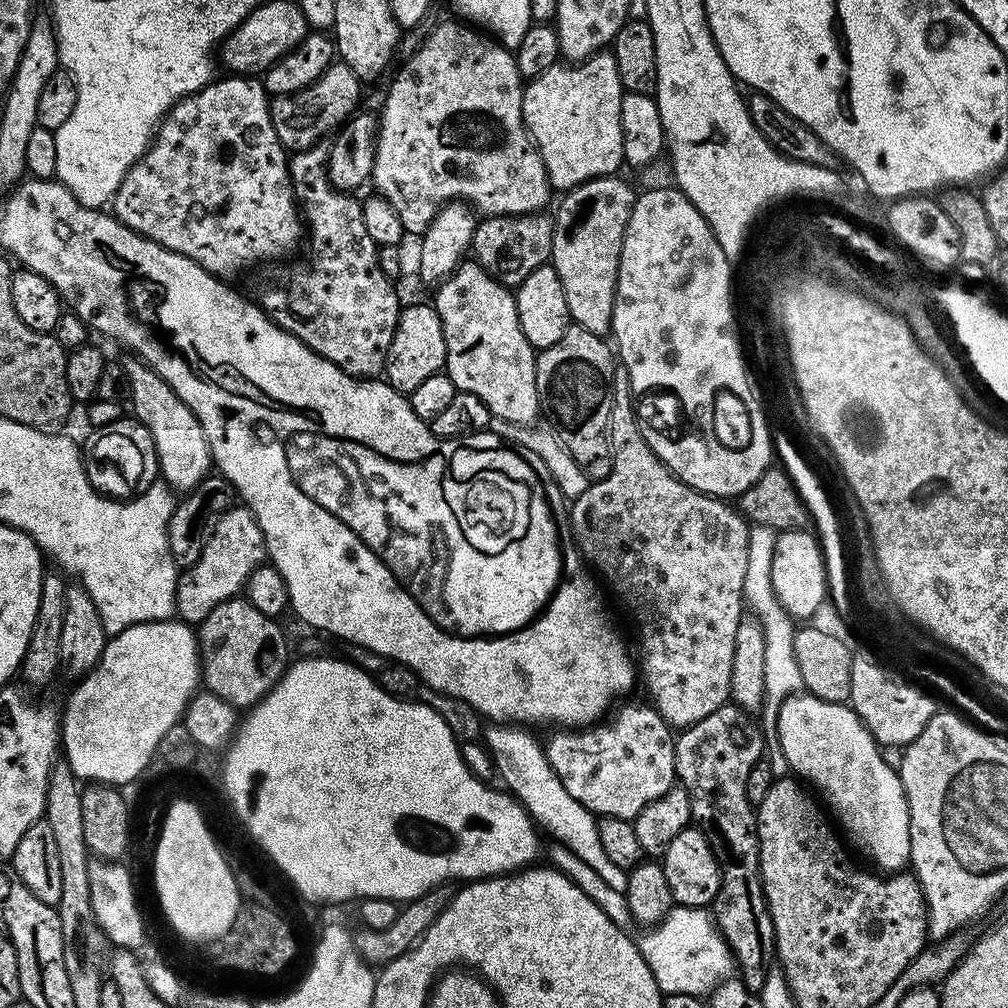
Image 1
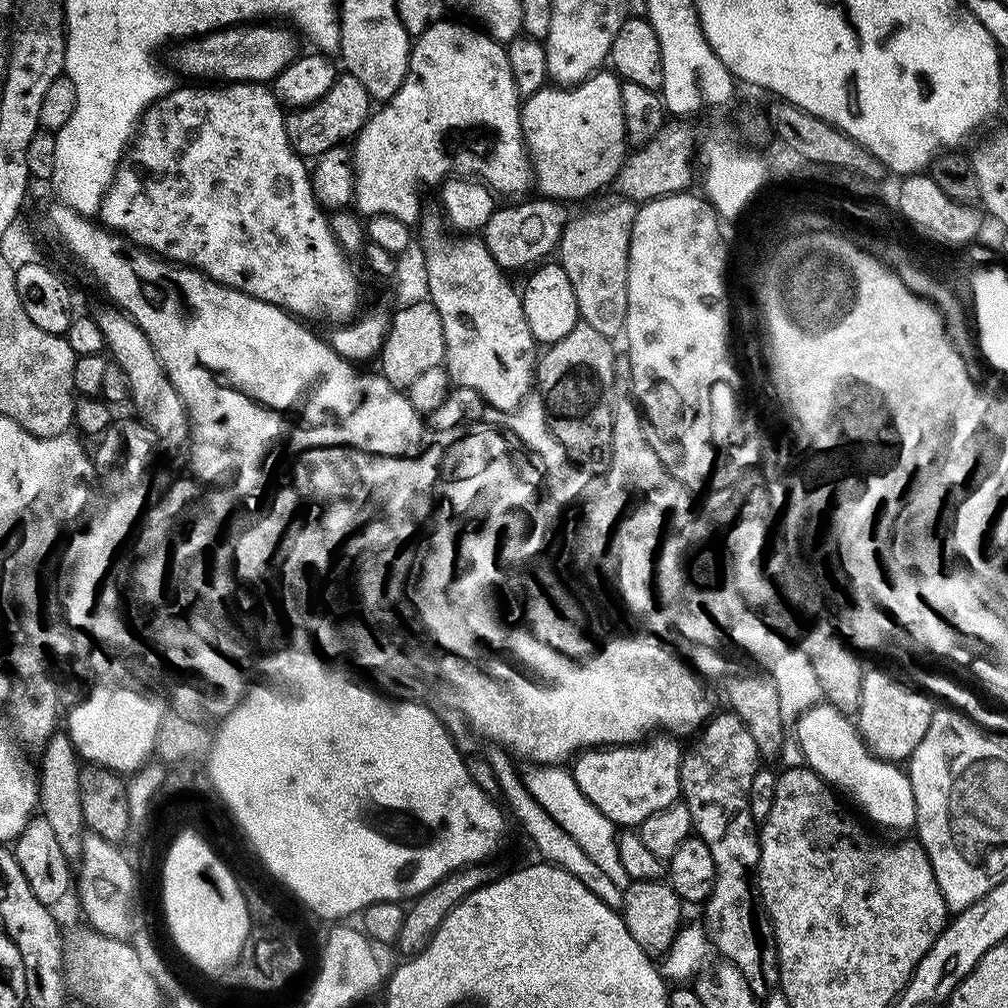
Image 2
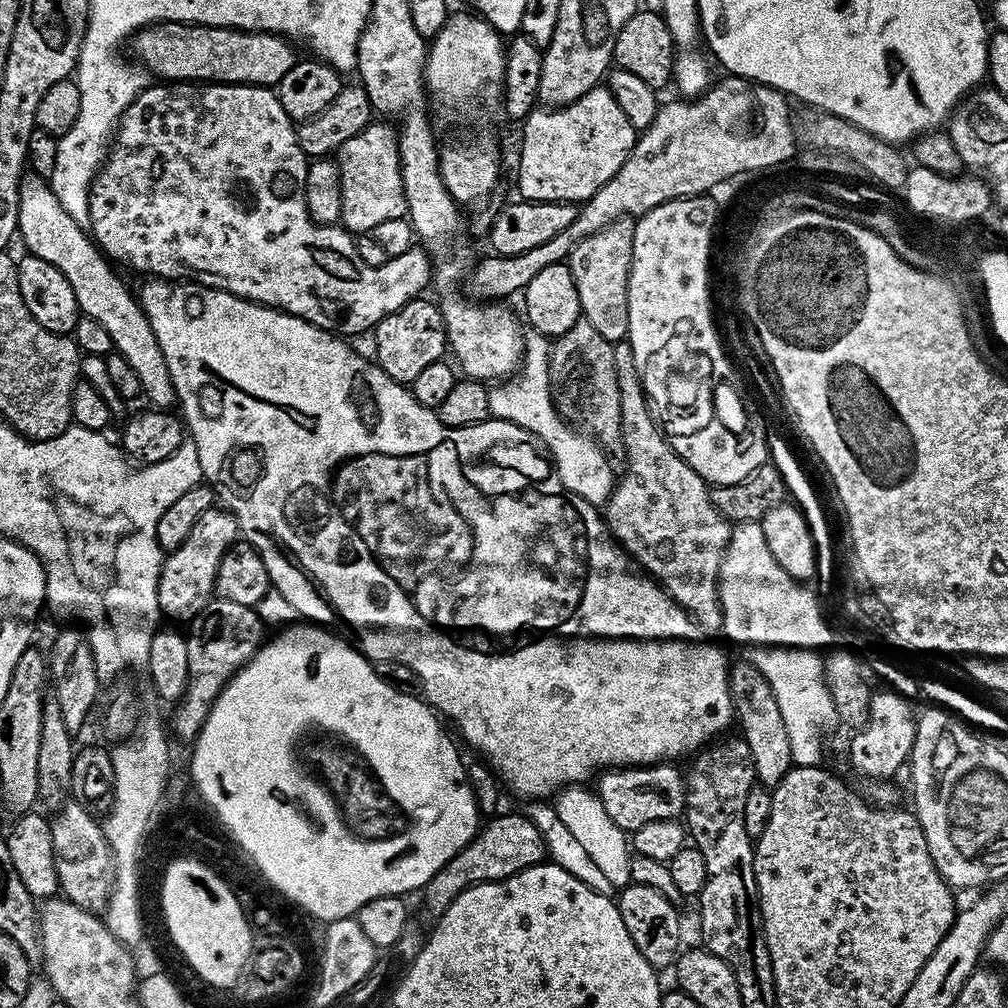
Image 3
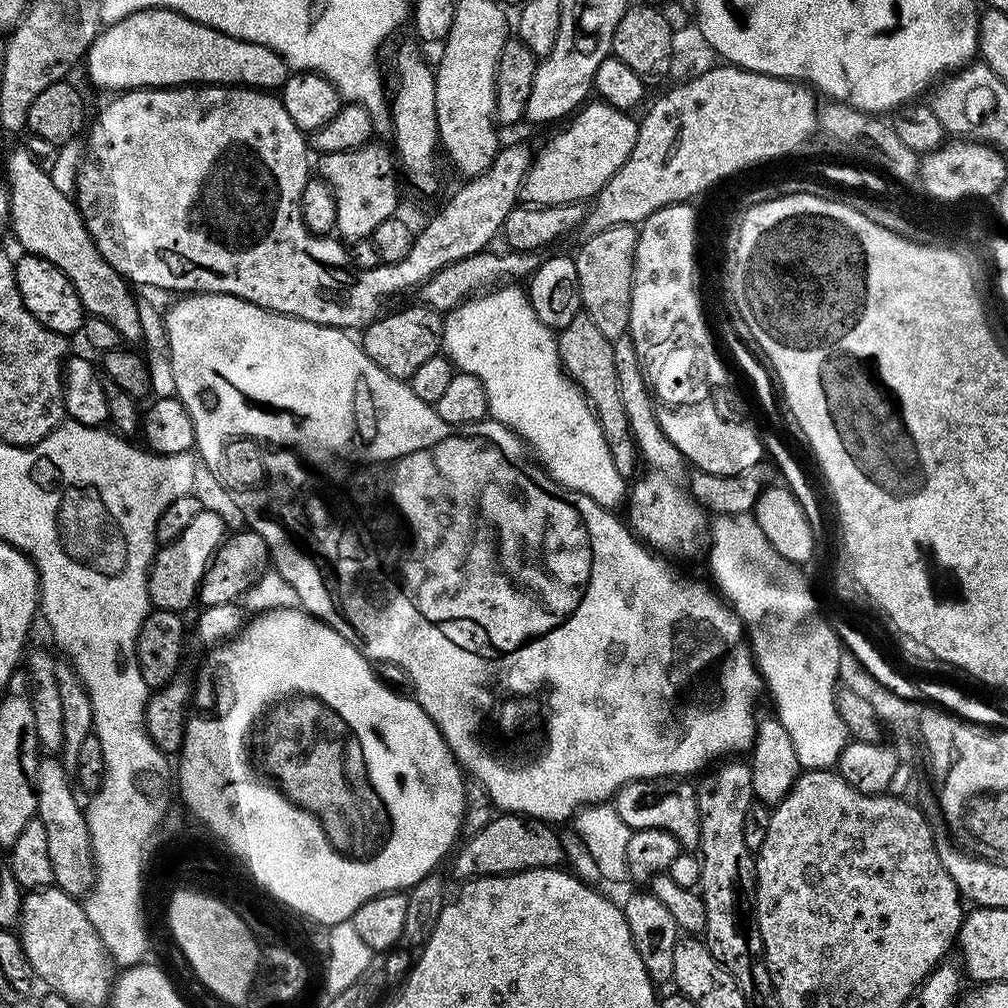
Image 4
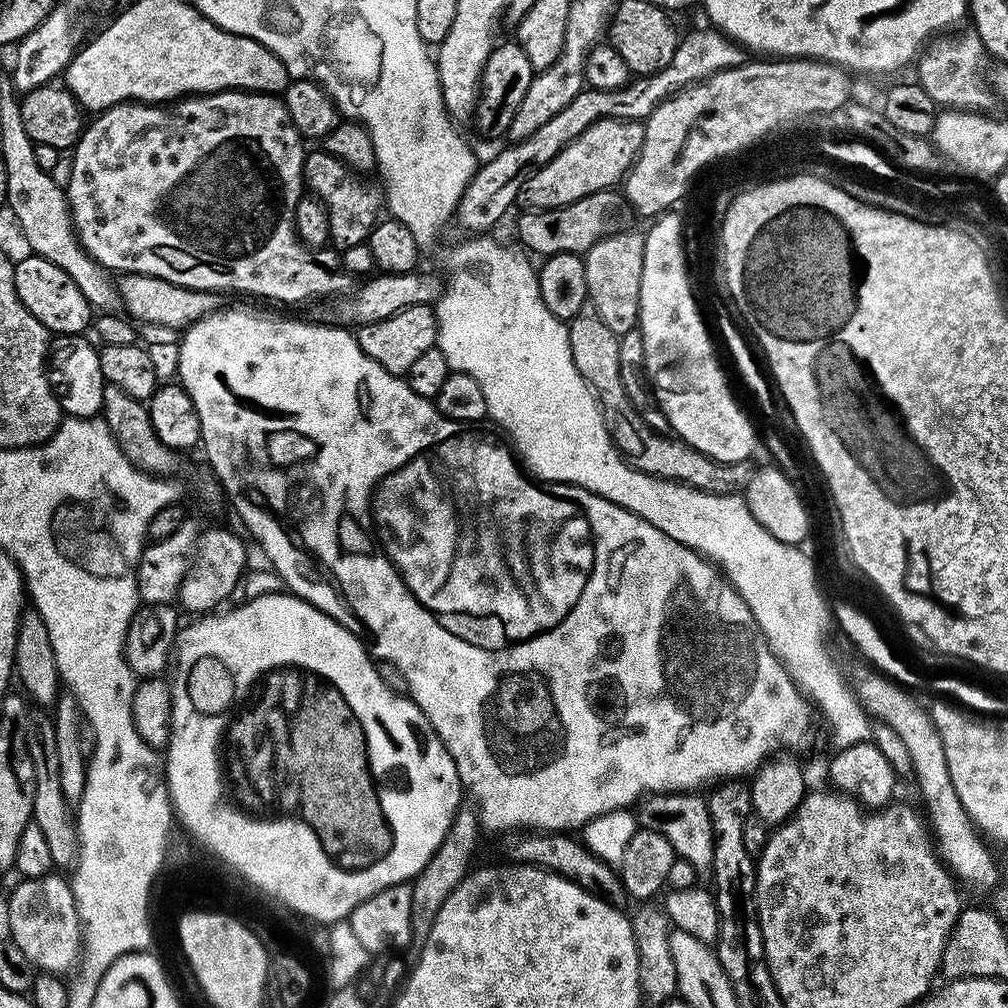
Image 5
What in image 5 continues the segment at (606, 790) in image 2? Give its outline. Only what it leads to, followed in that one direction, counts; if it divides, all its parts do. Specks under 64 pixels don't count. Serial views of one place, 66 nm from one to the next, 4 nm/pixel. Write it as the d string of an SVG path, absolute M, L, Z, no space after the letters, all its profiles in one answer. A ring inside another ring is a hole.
M653 792L645 795L635 805L634 815L640 828L662 832L671 842L679 859L690 862L697 873L704 874L711 869L714 858L712 845L712 817L708 815L708 802L703 795L686 792Z

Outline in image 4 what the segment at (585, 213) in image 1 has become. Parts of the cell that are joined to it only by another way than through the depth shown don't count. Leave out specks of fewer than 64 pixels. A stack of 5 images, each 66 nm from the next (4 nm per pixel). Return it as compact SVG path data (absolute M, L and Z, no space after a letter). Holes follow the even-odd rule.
M613 224L610 230L602 230L602 234L583 241L579 245L580 253L574 256L583 311L610 341L628 332L637 235L635 224Z

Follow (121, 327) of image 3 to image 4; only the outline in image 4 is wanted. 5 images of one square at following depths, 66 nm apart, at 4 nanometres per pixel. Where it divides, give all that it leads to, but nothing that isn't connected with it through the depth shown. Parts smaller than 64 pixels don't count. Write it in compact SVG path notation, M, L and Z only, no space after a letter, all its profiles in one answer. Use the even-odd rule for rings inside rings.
M22 146L14 149L6 158L6 180L11 206L10 230L22 244L25 253L40 257L44 261L58 266L70 278L70 282L74 286L74 290L78 294L78 298L88 316L105 319L118 332L121 341L132 342L128 340L138 339L144 332L144 324L140 321L140 308L136 305L131 290L128 289L129 281L120 276L118 270L114 270L114 266L110 266L110 262L101 260L73 199L56 189L49 173L42 171L32 159L28 150Z

